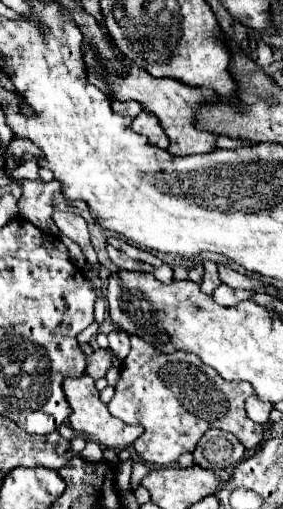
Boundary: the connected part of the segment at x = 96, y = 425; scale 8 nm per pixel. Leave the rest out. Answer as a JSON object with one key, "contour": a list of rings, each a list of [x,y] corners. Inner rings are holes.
{"contour":[[[85,373],[81,377],[67,377],[63,381],[63,393],[67,397],[67,403],[71,407],[71,417],[69,417],[69,425],[75,429],[75,431],[81,431],[81,433],[87,433],[93,441],[105,445],[105,447],[129,447],[141,433],[143,433],[143,427],[141,425],[127,425],[123,423],[121,419],[115,419],[105,403],[101,403],[99,399],[99,393],[95,389],[95,383],[93,379]]]}

